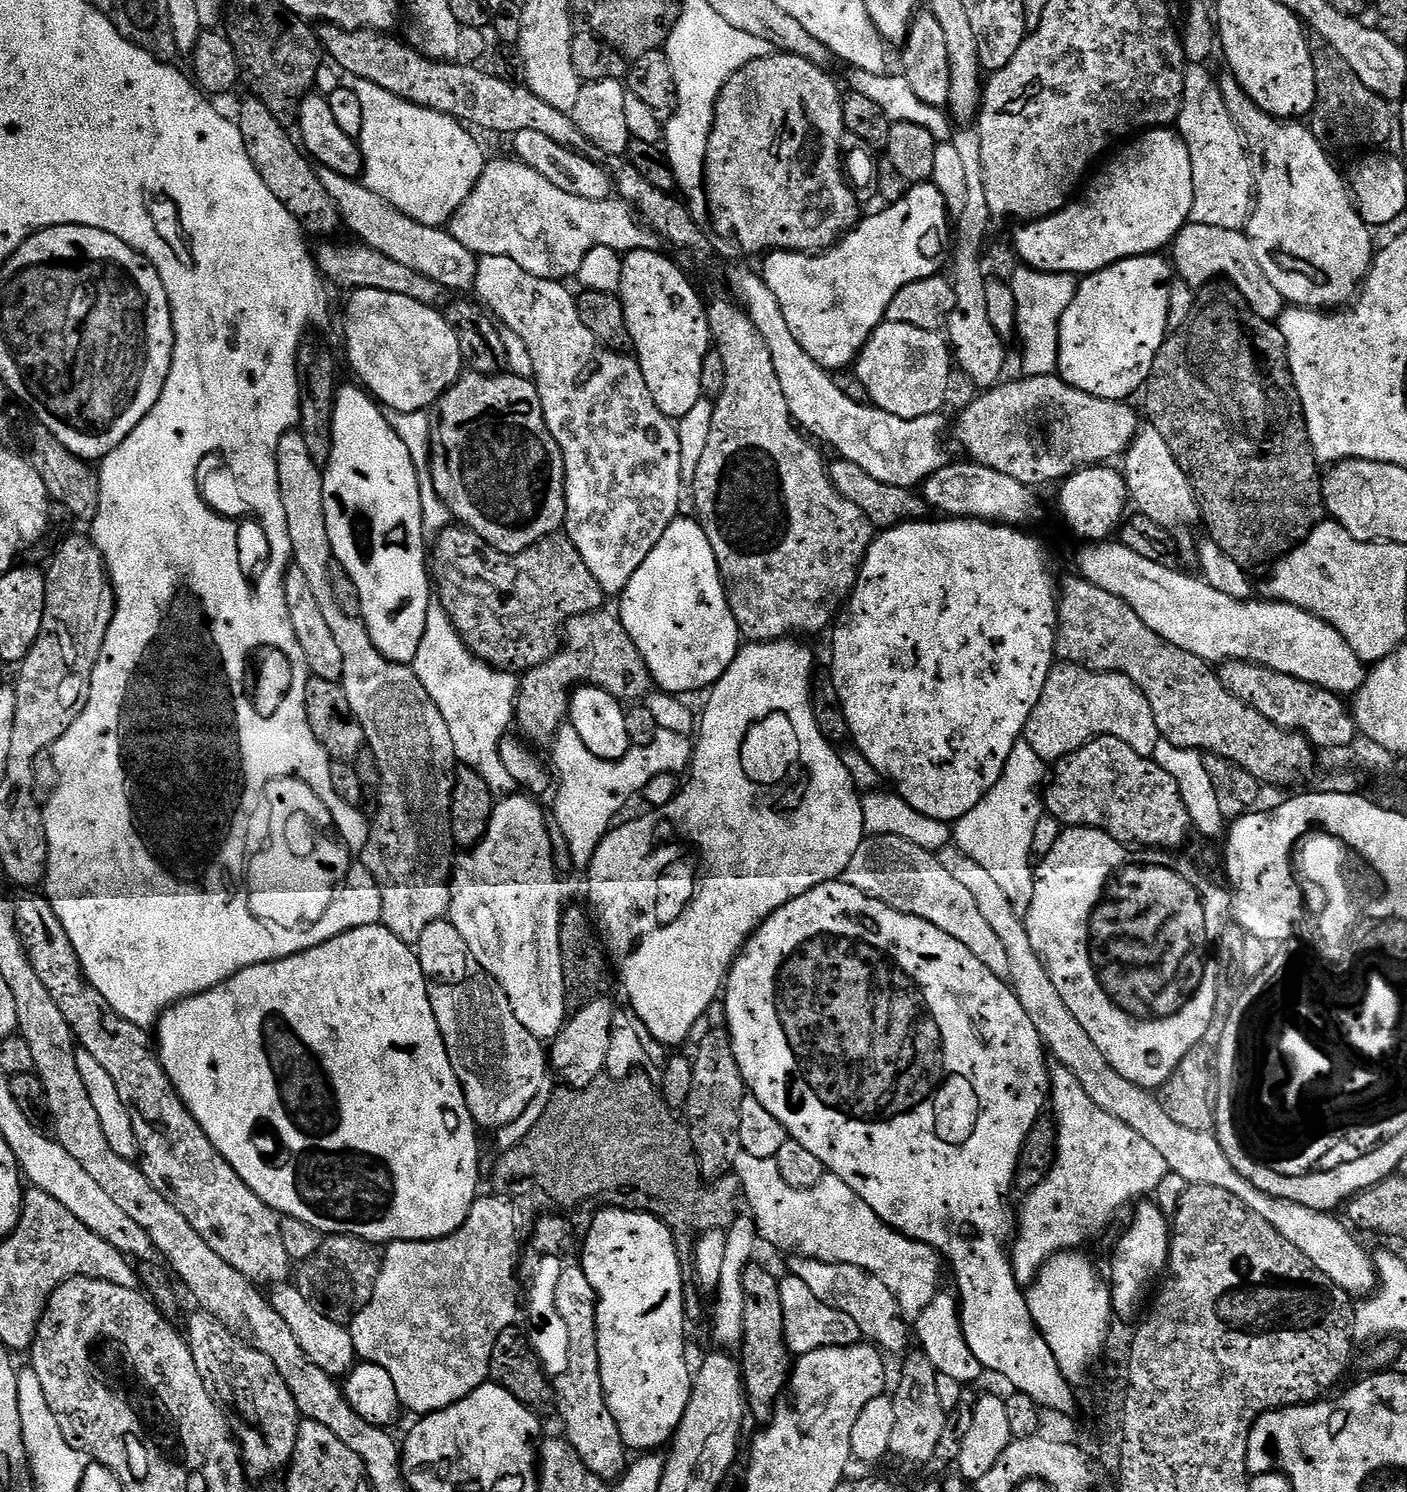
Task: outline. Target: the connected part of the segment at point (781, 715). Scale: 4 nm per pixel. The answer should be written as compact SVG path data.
M796 638L775 642L748 642L730 662L726 674L707 693L704 717L698 720L698 735L694 740L692 763L686 779L676 796L666 806L645 811L641 820L632 820L613 827L598 846L594 858L589 862L588 900L596 911L594 924L598 935L617 973L624 972L624 992L628 995L630 1008L642 1018L650 1034L662 1045L680 1044L696 1028L696 1023L708 1012L712 1003L717 1003L725 987L744 943L753 936L766 918L770 918L782 906L794 898L814 890L828 880L838 880L850 866L850 858L866 839L862 822L861 793L854 786L846 766L842 766L840 752L818 730L818 722L812 709L812 652L807 643Z

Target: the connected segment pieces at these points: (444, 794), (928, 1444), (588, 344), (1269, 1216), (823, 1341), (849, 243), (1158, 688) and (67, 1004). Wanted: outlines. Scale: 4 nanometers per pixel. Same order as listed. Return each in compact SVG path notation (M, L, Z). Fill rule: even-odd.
M299 430L287 432L282 438L282 442L278 442L276 461L278 462L278 486L282 494L282 510L286 510L286 526L290 530L292 560L295 567L301 568L305 572L306 579L310 581L310 591L313 592L315 600L318 601L318 606L322 609L322 615L330 626L330 631L333 632L335 640L338 641L338 647L342 649L342 674L340 675L340 680L344 685L344 693L346 694L346 699L350 701L350 710L354 710L354 714L364 731L364 742L367 751L374 754L374 758L378 762L378 770L380 771L380 795L378 803L374 808L374 811L376 811L376 824L374 820L368 834L368 841L364 847L362 866L374 878L374 882L382 894L382 914L380 918L384 927L389 928L398 938L402 938L402 942L416 946L420 943L422 932L428 926L447 917L450 898L452 897L452 869L454 867L454 855L452 856L452 852L454 853L454 841L452 838L452 823L450 822L450 798L452 797L458 771L454 738L450 738L450 726L446 726L446 718L442 718L442 710L438 710L438 706L434 706L434 698L430 698L430 694L426 694L426 686L422 686L422 682L418 682L416 673L412 671L411 667L407 664L395 664L386 659L374 646L374 642L368 633L368 627L364 624L363 619L350 614L342 614L342 606L338 606L338 598L334 598L334 586L332 585L334 557L332 555L332 547L330 546L330 530L326 530L324 474L321 465L316 464L314 458L310 458L310 450L306 446L306 438Z
M912 1351L903 1357L905 1360L900 1368L900 1385L892 1396L896 1423L889 1453L900 1460L909 1460L912 1464L924 1464L927 1460L928 1463L935 1461L938 1442L942 1442L942 1434L950 1416L942 1410L942 1401L938 1399L938 1373L934 1362L930 1362L924 1352Z
M482 256L478 259L475 295L480 295L478 297L479 303L503 327L514 330L514 334L518 334L518 338L522 338L526 351L530 353L530 359L534 361L534 383L538 390L538 398L542 402L542 414L546 418L546 426L550 430L554 442L558 442L558 450L562 450L564 481L566 482L566 514L564 515L563 531L570 538L570 542L574 542L578 554L582 554L582 562L586 562L590 574L594 574L594 582L598 582L598 586L602 586L605 597L616 598L624 591L630 578L634 578L634 570L638 570L638 566L642 566L642 562L646 562L650 550L654 550L654 546L658 546L658 538L662 538L662 534L666 534L668 527L681 515L680 495L683 492L685 495L686 485L682 478L680 433L677 425L669 416L662 414L662 410L658 410L658 402L654 402L654 398L650 394L650 386L646 386L646 378L642 378L639 362L631 355L624 352L613 352L611 348L605 348L604 345L600 344L598 338L594 338L594 334L590 334L590 330L586 330L586 322L582 322L582 314L578 314L577 297L571 296L564 287L565 285L561 281L538 278L534 274L522 270L522 266L518 266L518 262L505 256Z
M949 846L943 848L938 855L944 869L973 896L982 919L1002 941L1010 961L1010 987L1018 1002L1022 1002L1022 1010L1026 1010L1030 1022L1034 1022L1034 1030L1038 1030L1040 1041L1050 1053L1051 1059L1066 1066L1066 1070L1070 1070L1070 1074L1082 1082L1082 1090L1090 1094L1090 1102L1094 1102L1094 1106L1102 1106L1106 1114L1114 1114L1118 1122L1126 1122L1130 1130L1142 1134L1142 1138L1146 1138L1146 1142L1150 1142L1150 1146L1154 1146L1154 1150L1166 1158L1169 1173L1185 1180L1185 1185L1218 1186L1218 1190L1234 1194L1234 1198L1254 1210L1258 1218L1266 1218L1266 1222L1270 1222L1270 1226L1274 1226L1274 1230L1278 1230L1286 1242L1298 1246L1298 1250L1302 1250L1302 1254L1306 1254L1306 1258L1310 1258L1310 1262L1314 1262L1314 1266L1318 1266L1318 1270L1322 1270L1330 1282L1346 1290L1349 1296L1364 1298L1376 1291L1378 1277L1373 1257L1370 1252L1368 1256L1367 1250L1351 1236L1353 1233L1343 1219L1335 1220L1332 1212L1310 1210L1306 1206L1298 1206L1298 1202L1274 1198L1258 1190L1254 1182L1248 1182L1242 1178L1242 1174L1238 1174L1238 1170L1234 1170L1234 1166L1230 1166L1226 1150L1222 1150L1218 1138L1212 1132L1190 1130L1174 1122L1174 1118L1166 1114L1159 1099L1149 1089L1122 1078L1122 1074L1118 1074L1118 1070L1106 1062L1102 1050L1090 1042L1090 1034L1082 1030L1078 1018L1070 1014L1066 1002L1062 1002L1054 982L1050 982L1050 974L1046 974L1042 958L1038 958L1030 942L1030 934L1026 934L1024 918L1016 913L1014 906L1010 906L1005 892L996 885L994 877L982 866L978 866L978 862L974 862L974 858L967 856L961 848Z
M791 1274L785 1277L780 1280L784 1341L793 1357L799 1358L823 1348L845 1348L851 1344L861 1343L858 1325L854 1323L854 1318L850 1318L850 1314L842 1314L842 1310L834 1310L834 1306L818 1302L818 1297L806 1287L806 1282L802 1282L802 1278Z
M929 182L926 184L914 184L908 189L908 193L904 195L904 199L896 204L889 204L881 207L881 212L876 212L873 216L865 215L860 223L845 235L844 239L833 244L831 248L809 254L807 252L769 252L763 257L764 268L762 267L762 275L766 286L770 286L770 290L774 290L774 298L778 298L778 306L782 306L782 314L786 318L790 331L793 332L794 338L798 338L798 346L802 346L802 350L806 350L806 354L810 354L810 358L814 358L814 362L818 362L825 370L844 370L849 367L857 359L860 352L864 348L864 344L871 334L881 323L886 320L886 314L890 302L894 301L894 296L898 294L903 287L908 284L917 283L919 280L928 280L932 276L937 275L941 271L939 269L944 264L944 251L950 248L950 232L948 236L948 223L950 217L948 215L948 207L942 198L942 194L936 189L935 184Z
M1076 574L1069 578L1065 588L1063 585L1058 596L1056 654L1061 661L1080 664L1094 672L1117 672L1130 678L1130 682L1134 682L1134 686L1146 694L1146 702L1150 702L1150 710L1154 710L1154 722L1158 722L1163 739L1179 748L1193 748L1201 754L1226 758L1239 771L1249 772L1261 785L1277 784L1280 788L1288 788L1303 776L1310 775L1316 764L1317 753L1305 736L1299 732L1288 732L1262 718L1258 710L1246 706L1246 702L1234 698L1234 694L1222 686L1219 675L1209 661L1166 642L1166 638L1154 634L1154 630L1150 630L1150 626L1146 626L1146 622L1142 622L1142 618L1138 618L1138 614L1134 614L1126 602L1122 602L1122 598L1106 594L1106 590Z
M28 894L14 908L16 930L22 946L30 958L30 966L38 970L42 986L46 986L50 998L62 1010L62 1018L70 1026L79 1047L96 1059L110 1073L114 1087L122 1097L126 1110L130 1110L130 1122L138 1145L138 1163L150 1178L154 1190L162 1194L198 1230L202 1242L218 1254L238 1274L253 1284L279 1286L294 1272L294 1261L286 1254L282 1243L281 1217L218 1154L214 1142L198 1126L188 1107L182 1102L178 1090L170 1082L162 1066L154 1040L145 1029L126 1022L94 990L92 983L84 977L78 954L43 895Z

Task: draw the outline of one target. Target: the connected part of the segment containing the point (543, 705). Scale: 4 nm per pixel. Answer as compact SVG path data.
M601 610L587 612L584 616L575 616L563 629L560 651L546 662L539 664L537 668L532 668L519 677L514 713L515 727L520 727L519 735L533 745L544 743L547 745L549 742L555 741L556 733L565 727L568 720L568 706L577 686L601 688L606 690L606 694L610 694L621 702L643 701L653 691L654 681L648 675L648 668L644 665L642 654L638 654L638 646L634 646L630 634L626 634L619 615L612 613L611 616L608 610Z

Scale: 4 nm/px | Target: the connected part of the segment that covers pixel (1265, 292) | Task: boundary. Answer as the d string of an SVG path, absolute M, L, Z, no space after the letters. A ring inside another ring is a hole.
M1191 222L1185 224L1170 245L1171 263L1174 272L1183 283L1193 290L1203 289L1211 285L1219 276L1225 276L1229 285L1235 286L1244 295L1246 302L1258 314L1258 318L1266 318L1273 322L1279 321L1286 302L1278 290L1262 274L1262 266L1258 266L1258 258L1254 258L1252 243L1241 230L1222 230L1222 226L1202 226ZM1212 280L1212 281L1211 281ZM1204 284L1204 285L1203 285Z

